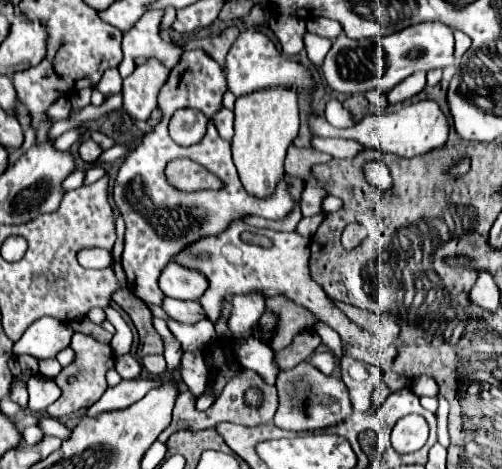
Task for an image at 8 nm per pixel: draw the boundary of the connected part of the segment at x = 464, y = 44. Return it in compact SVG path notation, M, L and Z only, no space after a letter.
M453 31L453 33L455 33L455 57L459 59L471 47L471 39L461 31Z

